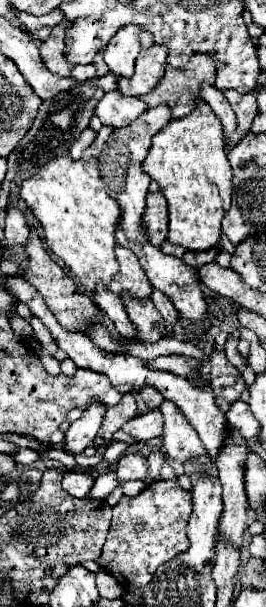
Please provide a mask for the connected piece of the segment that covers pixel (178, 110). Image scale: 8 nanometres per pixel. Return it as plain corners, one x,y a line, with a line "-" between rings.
195,53
181,69
167,65
159,85
143,97
145,103
149,107
167,103
175,119
189,115
201,101
201,85
215,85
215,65
215,57
207,53

